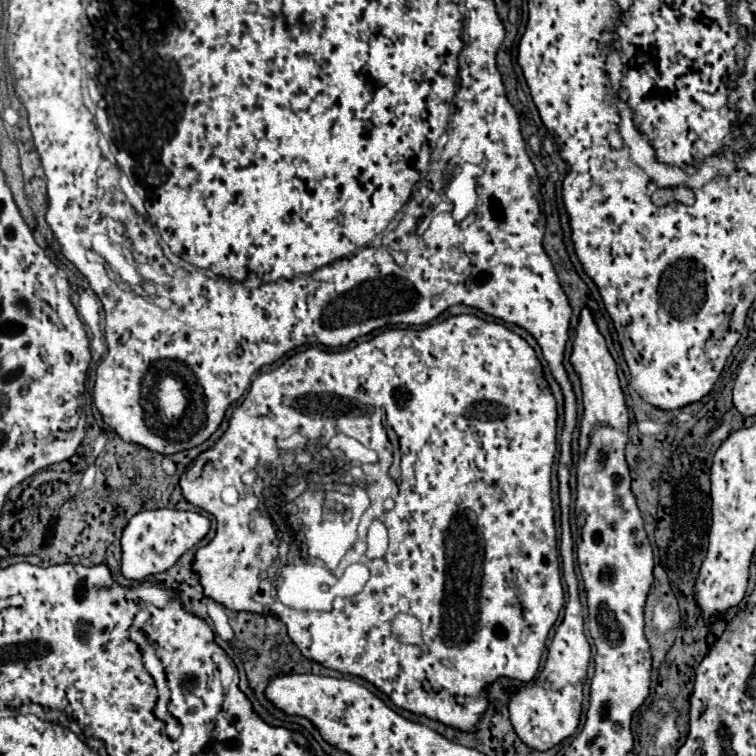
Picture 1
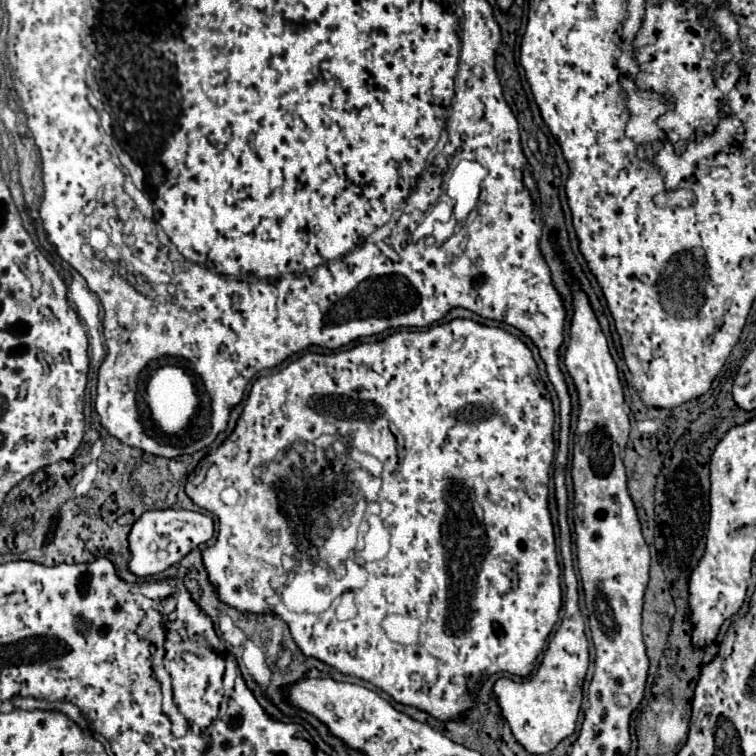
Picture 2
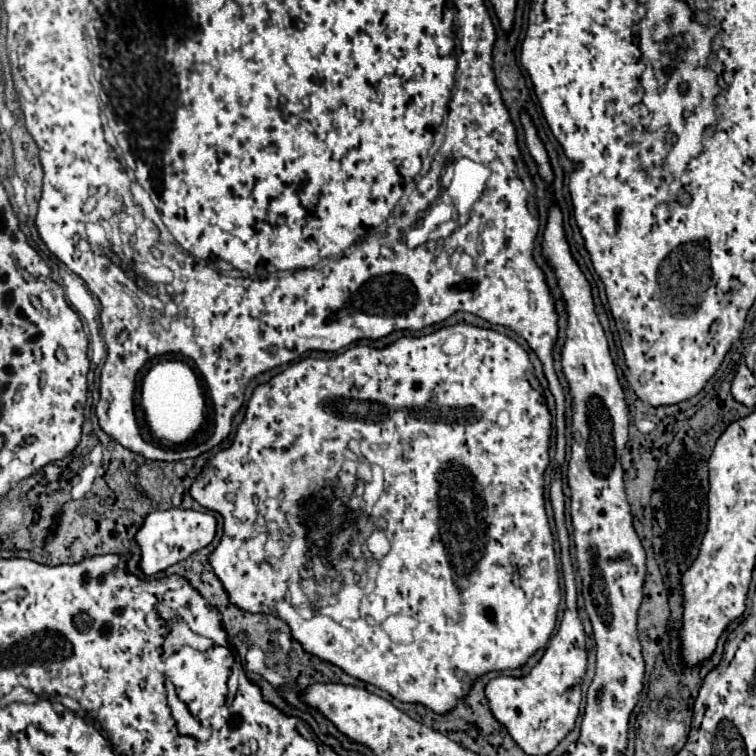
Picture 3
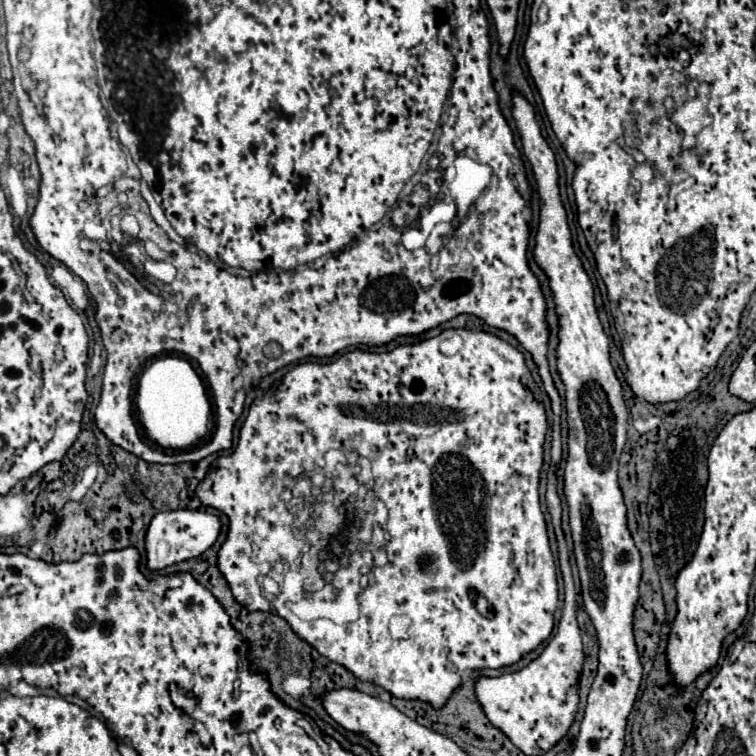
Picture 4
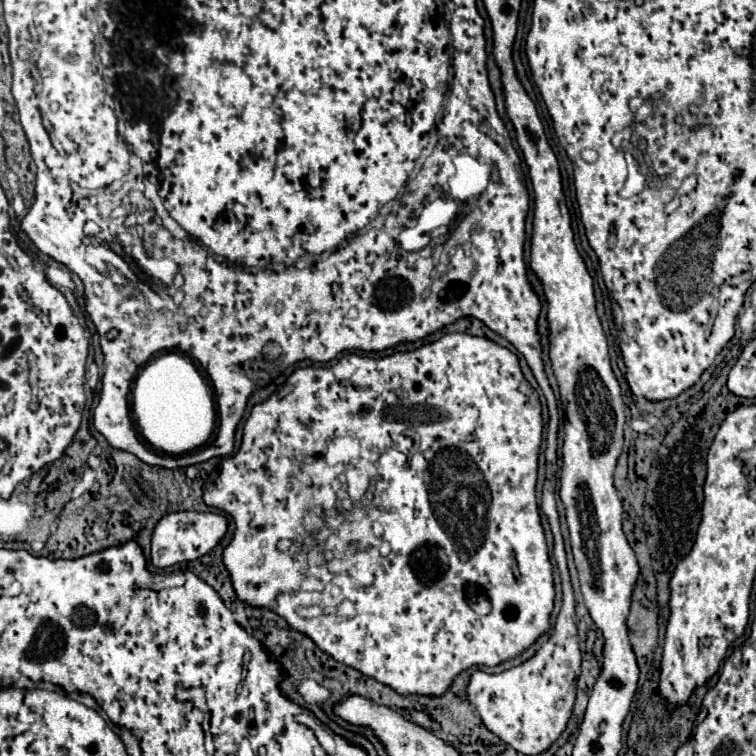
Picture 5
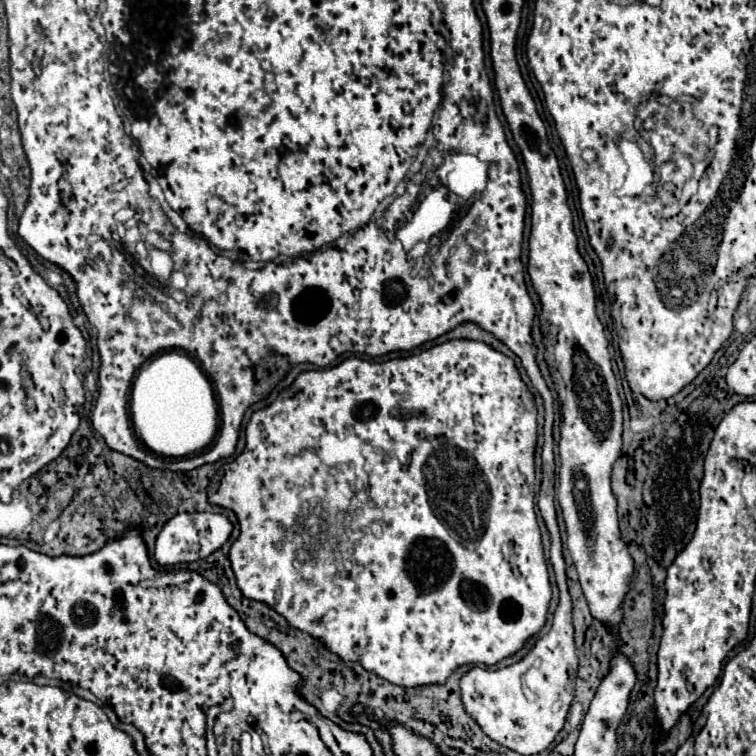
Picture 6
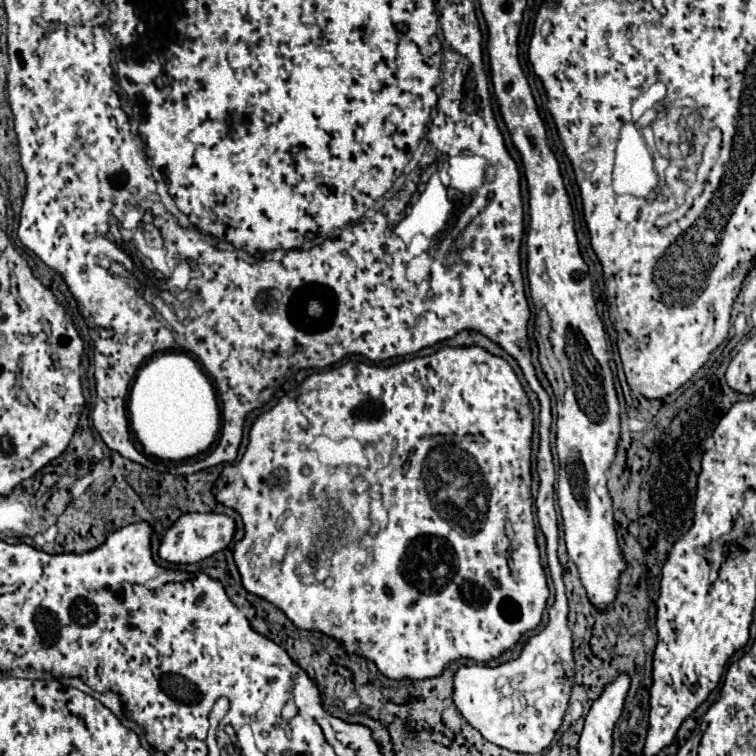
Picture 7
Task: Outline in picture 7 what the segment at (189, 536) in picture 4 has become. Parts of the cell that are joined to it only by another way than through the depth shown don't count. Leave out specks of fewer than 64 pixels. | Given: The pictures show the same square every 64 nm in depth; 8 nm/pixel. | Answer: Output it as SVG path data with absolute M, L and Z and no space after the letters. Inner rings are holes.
M187 513L181 516L162 536L158 556L172 564L194 564L224 550L234 538L234 520L220 513Z

